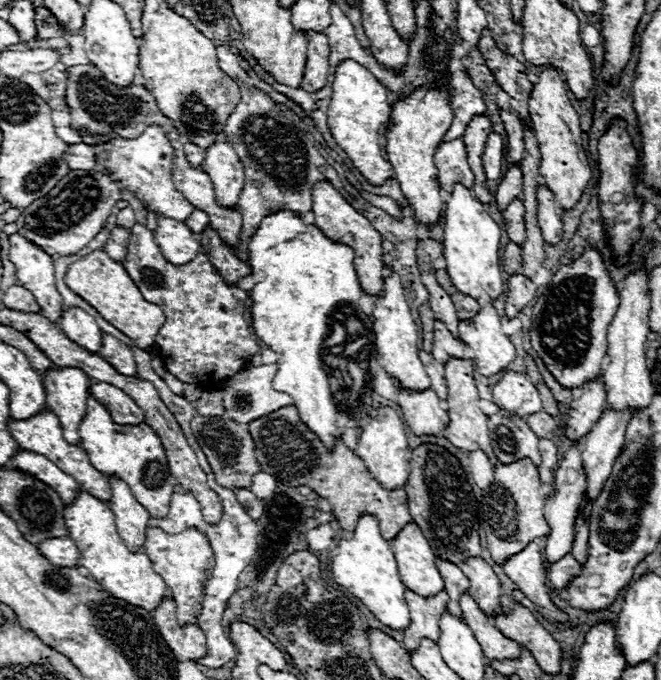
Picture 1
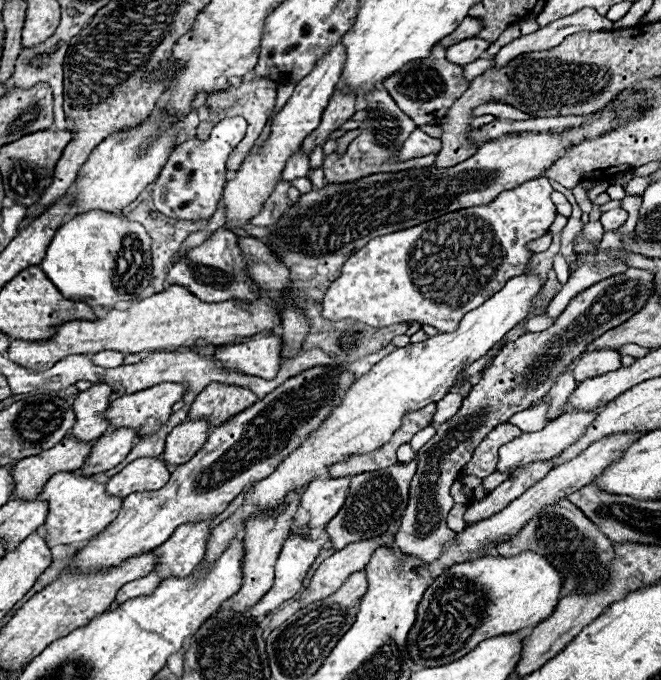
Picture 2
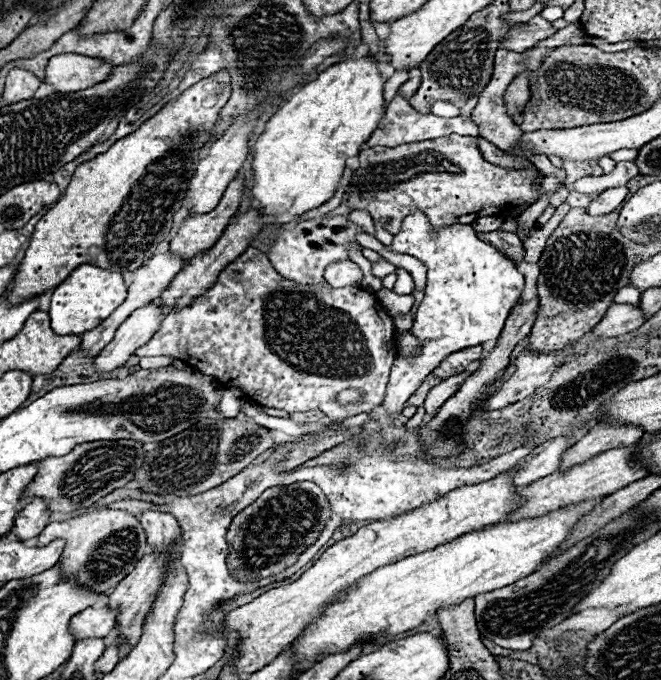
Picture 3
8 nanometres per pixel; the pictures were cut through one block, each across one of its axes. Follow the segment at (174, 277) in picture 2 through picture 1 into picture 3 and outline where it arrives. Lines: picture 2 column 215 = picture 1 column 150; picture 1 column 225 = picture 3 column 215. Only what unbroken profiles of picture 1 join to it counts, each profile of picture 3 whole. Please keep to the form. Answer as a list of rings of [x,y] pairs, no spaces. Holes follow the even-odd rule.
[[[248,248],[242,256],[238,256],[234,262],[230,262],[218,276],[216,284],[212,288],[208,288],[204,294],[200,294],[198,298],[192,300],[190,306],[184,306],[176,312],[170,312],[160,330],[144,344],[136,350],[138,356],[172,356],[172,358],[178,358],[182,362],[186,362],[188,366],[196,368],[198,372],[202,374],[208,374],[208,376],[214,376],[216,380],[220,380],[220,384],[224,388],[240,388],[248,400],[254,400],[256,404],[262,404],[262,406],[272,406],[272,408],[282,408],[286,412],[306,412],[306,410],[322,410],[328,418],[332,420],[346,420],[350,416],[356,416],[356,414],[370,414],[376,406],[382,404],[384,400],[384,392],[386,392],[386,384],[388,384],[388,376],[390,376],[390,370],[392,370],[392,364],[394,364],[394,358],[396,358],[396,338],[394,338],[394,322],[392,318],[388,316],[386,308],[380,304],[380,300],[370,294],[368,290],[364,290],[362,286],[342,286],[342,288],[330,288],[330,286],[324,286],[324,288],[318,288],[318,286],[312,286],[312,284],[298,284],[294,280],[286,280],[284,276],[280,276],[268,256],[256,248]],[[346,388],[362,388],[366,392],[366,398],[362,404],[358,406],[348,406],[348,408],[338,408],[336,404],[336,394],[340,390],[346,390]]]

